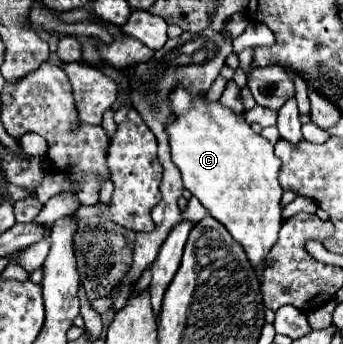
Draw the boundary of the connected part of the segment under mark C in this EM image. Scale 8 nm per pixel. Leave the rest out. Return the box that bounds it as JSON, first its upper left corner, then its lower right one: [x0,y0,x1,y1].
[166,86,284,266]

